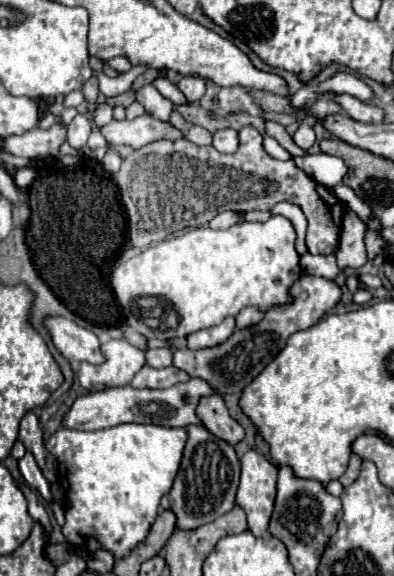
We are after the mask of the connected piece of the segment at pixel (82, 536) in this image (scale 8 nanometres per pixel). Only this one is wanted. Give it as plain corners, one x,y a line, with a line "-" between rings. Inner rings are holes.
119,424
105,430
83,432
59,428
49,436
45,448
57,458
59,482
65,492
65,524
61,528
65,540
81,550
109,550
115,560
129,556
141,544
157,514
161,498
171,490
177,476
187,432
183,428
163,428
155,424

